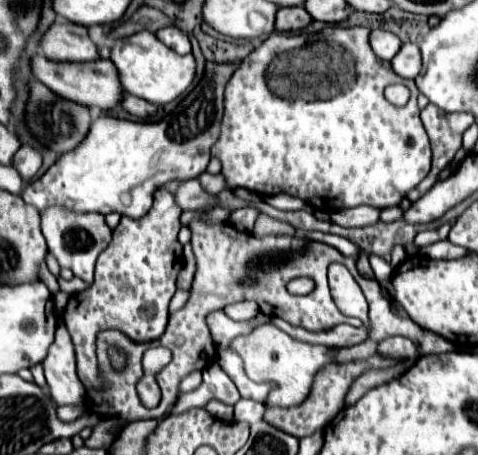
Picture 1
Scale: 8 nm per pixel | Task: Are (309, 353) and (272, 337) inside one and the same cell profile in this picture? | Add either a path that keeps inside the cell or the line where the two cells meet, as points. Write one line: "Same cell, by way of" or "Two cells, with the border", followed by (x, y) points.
Same cell, by way of (287, 359)

